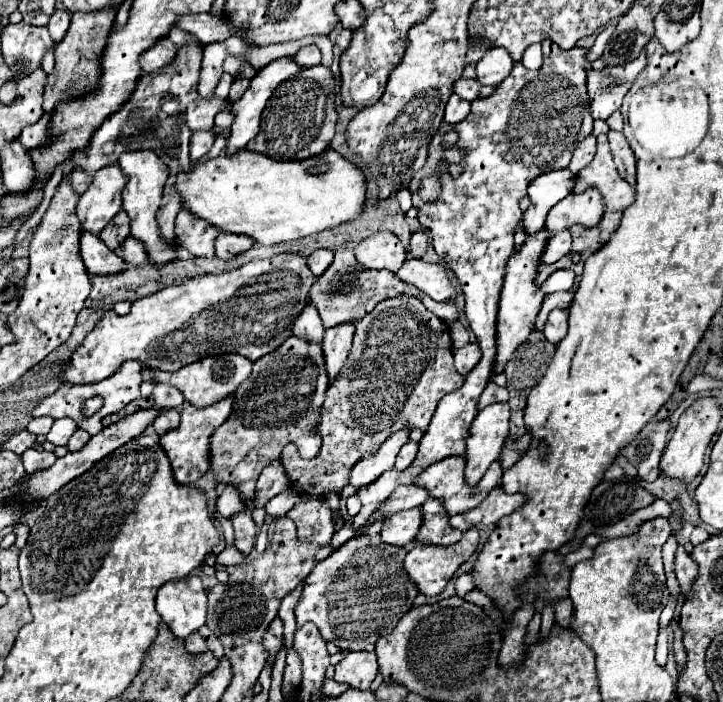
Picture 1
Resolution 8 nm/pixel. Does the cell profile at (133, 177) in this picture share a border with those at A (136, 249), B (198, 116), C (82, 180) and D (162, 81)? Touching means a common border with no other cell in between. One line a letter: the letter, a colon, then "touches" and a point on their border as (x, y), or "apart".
A: touches (141, 243)
B: apart
C: apart
D: touches (154, 152)

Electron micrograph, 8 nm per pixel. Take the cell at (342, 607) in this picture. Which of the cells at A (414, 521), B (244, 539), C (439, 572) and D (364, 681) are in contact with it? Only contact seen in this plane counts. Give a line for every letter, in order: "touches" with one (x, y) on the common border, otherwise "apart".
A: touches (387, 542)
B: apart
C: touches (408, 573)
D: touches (362, 650)

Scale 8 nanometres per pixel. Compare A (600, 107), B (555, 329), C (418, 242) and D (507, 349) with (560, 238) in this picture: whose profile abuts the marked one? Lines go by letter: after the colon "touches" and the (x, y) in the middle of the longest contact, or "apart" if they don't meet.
A: apart
B: apart
C: apart
D: touches (543, 248)

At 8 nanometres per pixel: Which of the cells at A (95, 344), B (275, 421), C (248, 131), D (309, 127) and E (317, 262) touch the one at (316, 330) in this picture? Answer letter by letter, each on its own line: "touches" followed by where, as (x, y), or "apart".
A: touches (296, 319)
B: touches (306, 340)
C: apart
D: apart
E: apart

